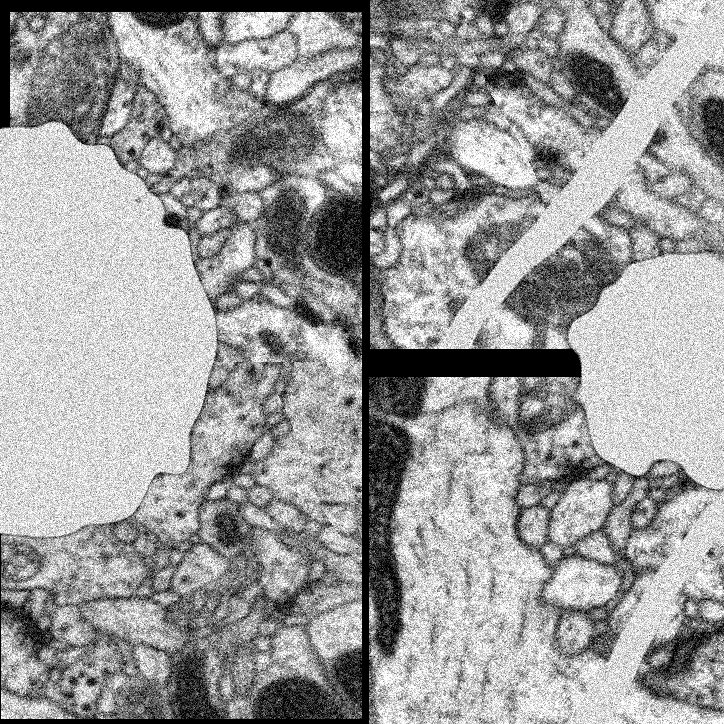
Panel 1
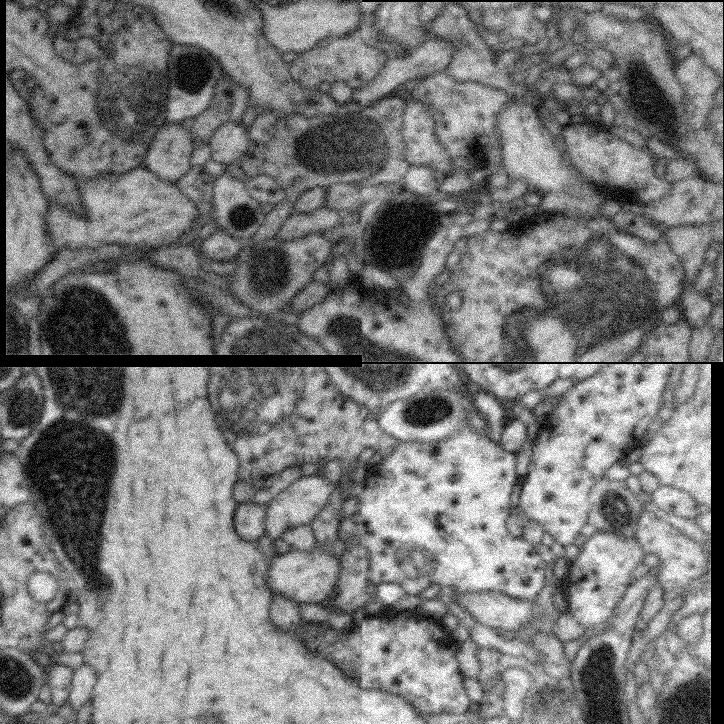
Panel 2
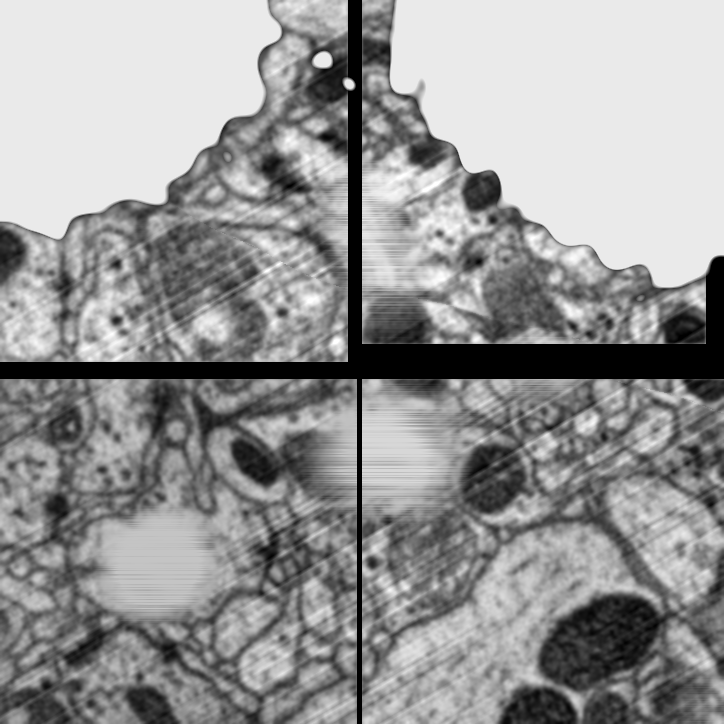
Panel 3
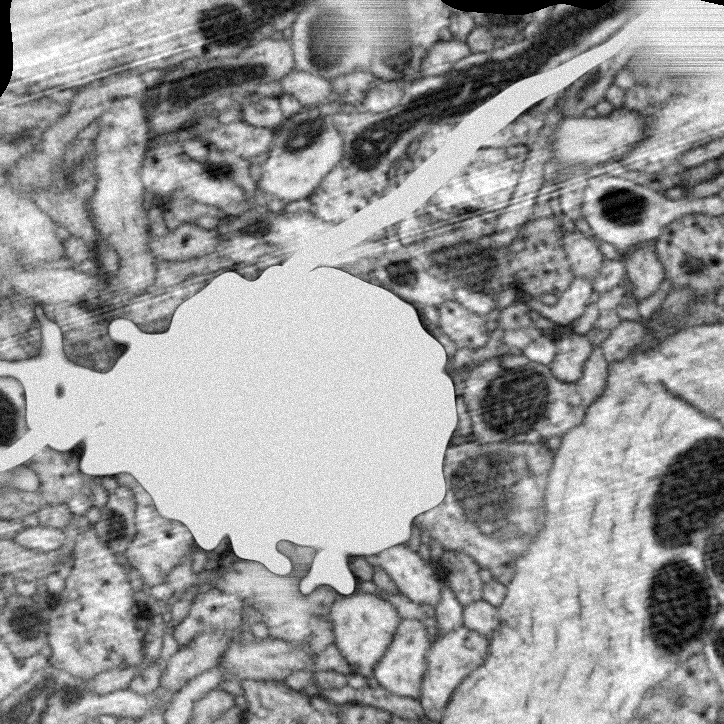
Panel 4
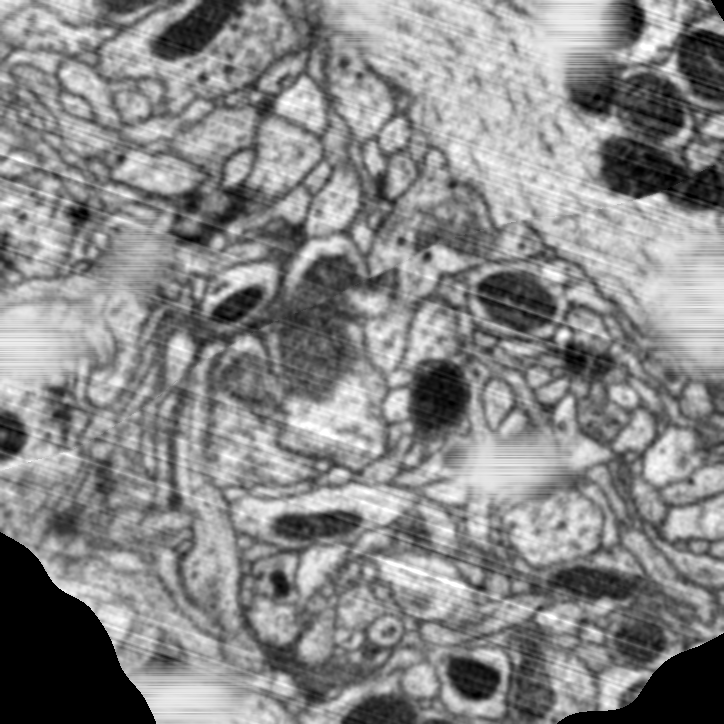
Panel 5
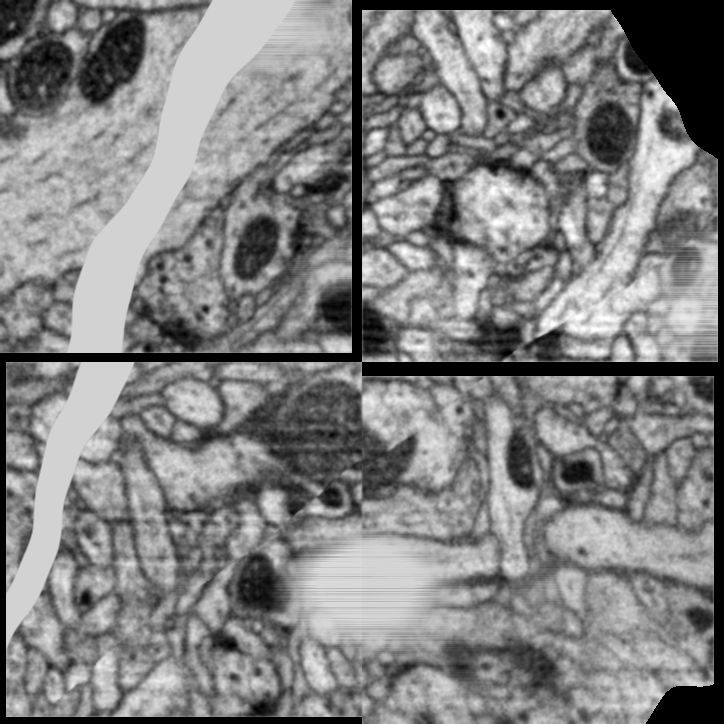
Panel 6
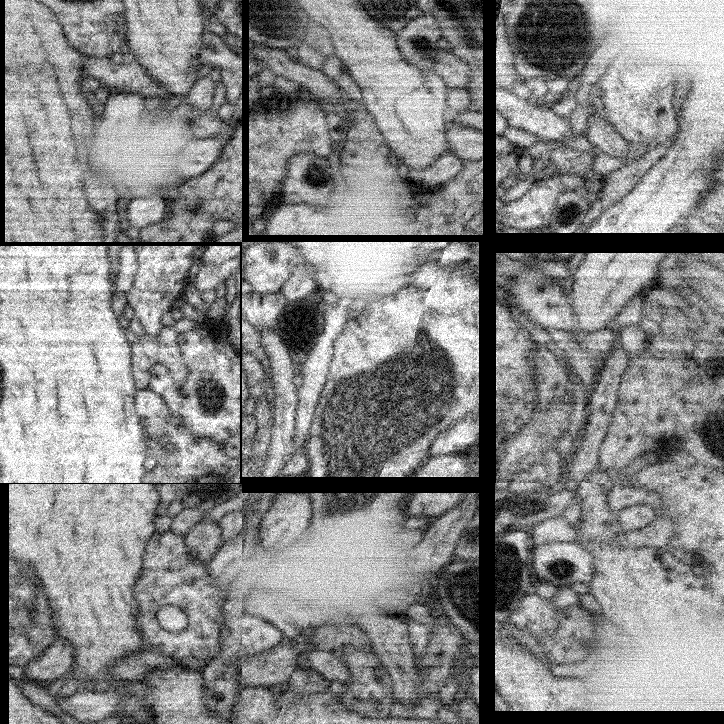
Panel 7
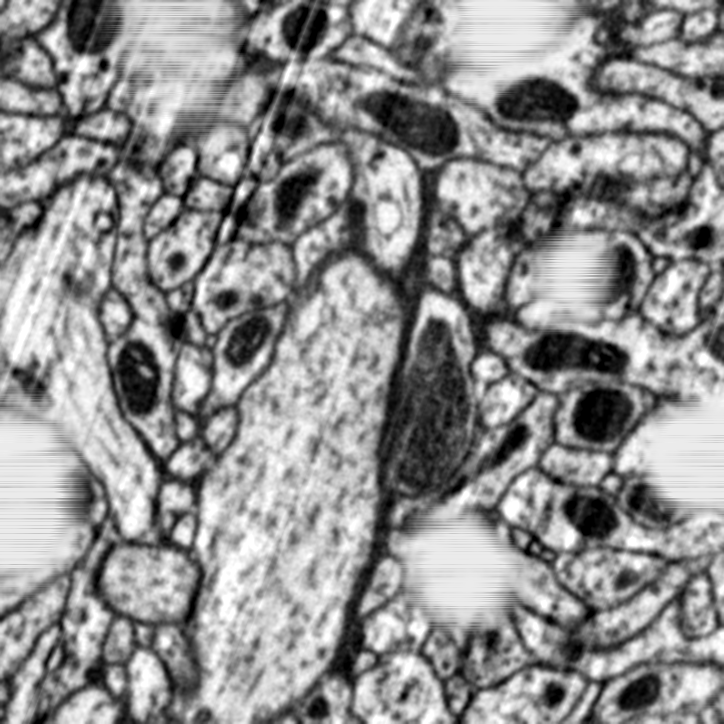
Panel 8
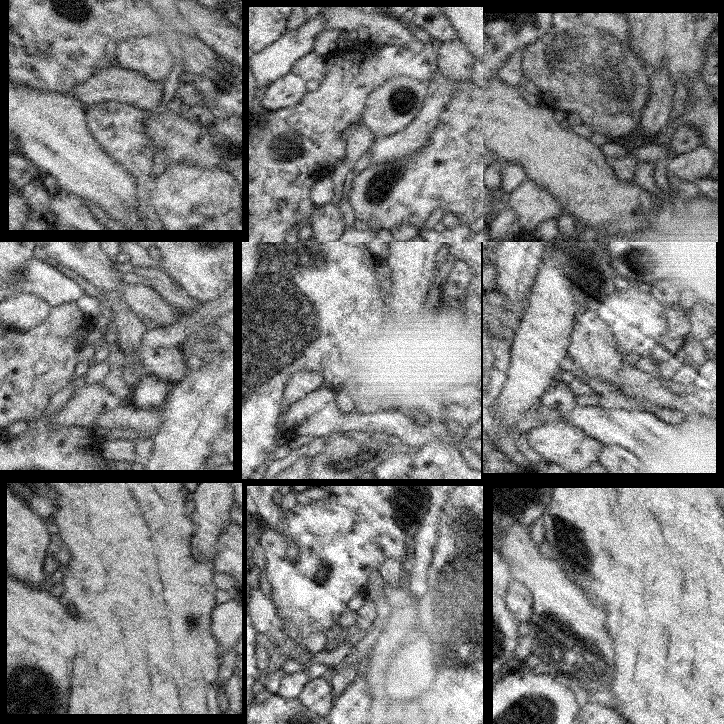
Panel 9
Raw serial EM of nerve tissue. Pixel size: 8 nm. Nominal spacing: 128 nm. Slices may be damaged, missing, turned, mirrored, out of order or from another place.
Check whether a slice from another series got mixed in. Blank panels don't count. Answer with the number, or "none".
8

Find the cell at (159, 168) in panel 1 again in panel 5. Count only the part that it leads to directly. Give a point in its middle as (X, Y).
(636, 435)

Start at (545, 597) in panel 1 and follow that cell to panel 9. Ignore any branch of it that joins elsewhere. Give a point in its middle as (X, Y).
(150, 55)

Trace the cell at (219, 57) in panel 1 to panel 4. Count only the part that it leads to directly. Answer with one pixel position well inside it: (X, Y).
(466, 178)

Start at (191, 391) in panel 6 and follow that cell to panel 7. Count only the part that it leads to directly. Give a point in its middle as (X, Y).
(289, 519)

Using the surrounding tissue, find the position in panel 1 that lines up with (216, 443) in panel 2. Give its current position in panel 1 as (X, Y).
(507, 439)

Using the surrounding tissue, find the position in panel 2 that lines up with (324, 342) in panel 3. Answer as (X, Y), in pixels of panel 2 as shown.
(456, 285)

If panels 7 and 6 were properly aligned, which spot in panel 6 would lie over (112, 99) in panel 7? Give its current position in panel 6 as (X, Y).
(453, 44)

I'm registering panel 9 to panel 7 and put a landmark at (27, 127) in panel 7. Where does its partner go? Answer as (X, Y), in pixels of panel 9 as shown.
(117, 538)

